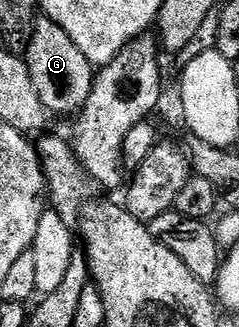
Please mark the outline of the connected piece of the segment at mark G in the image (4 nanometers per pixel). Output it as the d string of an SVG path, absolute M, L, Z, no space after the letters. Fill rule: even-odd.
M38 18L33 25L31 41L24 49L23 58L29 64L35 93L39 93L39 101L43 101L50 116L76 116L84 110L93 89L95 64L87 61L83 53L79 53L79 45L75 45L75 41L71 41L71 37L67 37L67 33L63 33L63 29L55 25L55 21Z

